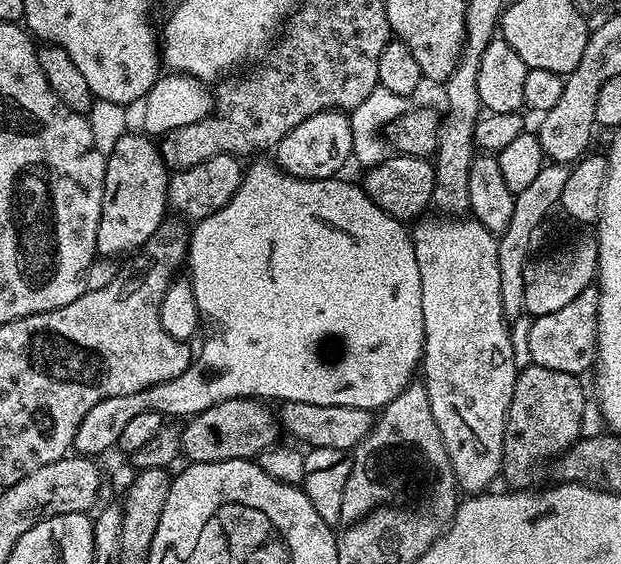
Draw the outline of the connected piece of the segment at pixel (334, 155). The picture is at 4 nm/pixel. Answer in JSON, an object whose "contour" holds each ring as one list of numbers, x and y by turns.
{"contour":[[320,111,307,117,307,121,299,121,299,125,295,125,295,129,283,137,283,141,275,148,275,162,280,170,289,172,294,179,331,179,340,172,337,170,345,162,350,162,352,153,353,138,348,114,343,111]]}

